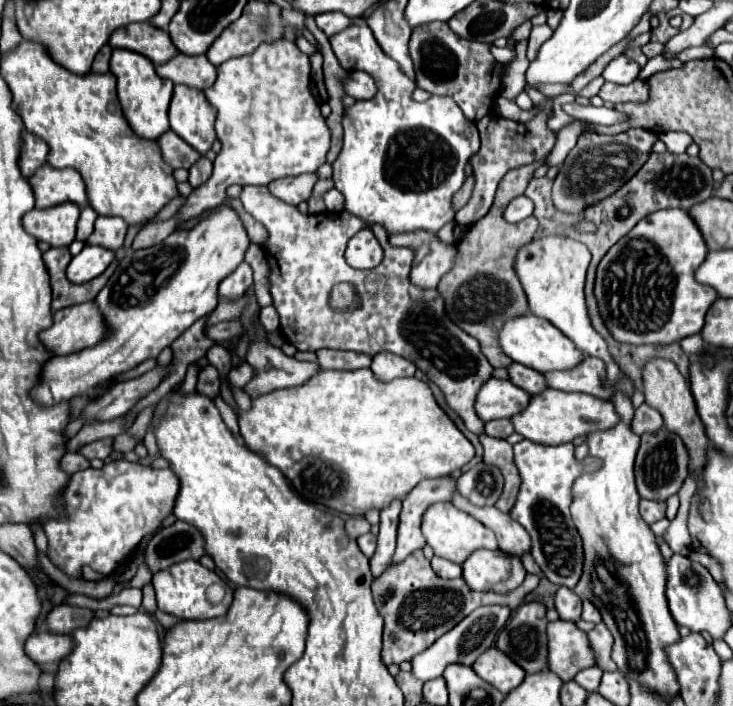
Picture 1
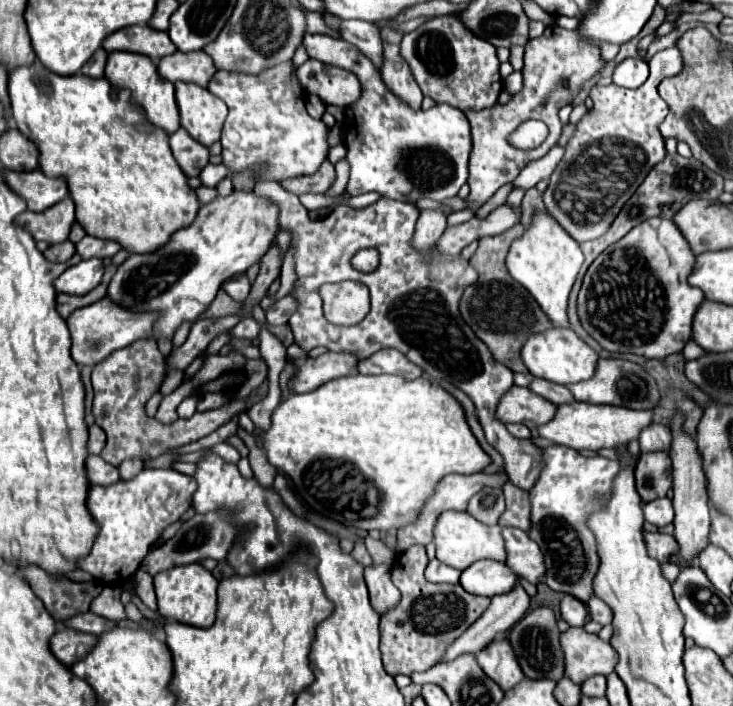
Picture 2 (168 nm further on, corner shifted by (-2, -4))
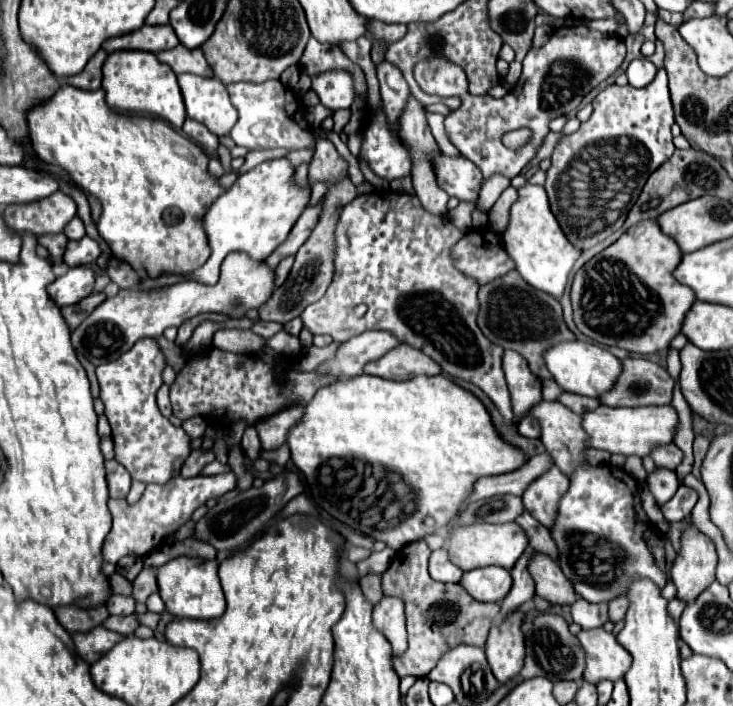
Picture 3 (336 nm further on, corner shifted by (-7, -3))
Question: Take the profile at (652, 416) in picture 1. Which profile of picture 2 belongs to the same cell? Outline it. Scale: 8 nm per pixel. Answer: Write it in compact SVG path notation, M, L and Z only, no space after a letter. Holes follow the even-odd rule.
M652 424L644 428L640 434L640 450L642 452L654 452L654 450L668 452L670 450L670 428L662 424Z

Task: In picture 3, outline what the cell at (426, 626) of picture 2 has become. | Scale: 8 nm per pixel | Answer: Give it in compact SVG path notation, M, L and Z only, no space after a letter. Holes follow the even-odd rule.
M423 539L401 547L389 569L383 573L383 593L397 595L405 601L409 647L403 655L393 657L393 669L399 677L425 677L437 661L457 645L483 647L493 621L499 617L499 603L481 603L473 599L461 585L437 583L427 573L427 559L431 549Z

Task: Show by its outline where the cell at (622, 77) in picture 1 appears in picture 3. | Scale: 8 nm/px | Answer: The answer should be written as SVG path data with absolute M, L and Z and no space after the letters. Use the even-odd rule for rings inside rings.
M645 57L631 61L627 71L625 71L625 75L629 79L629 85L633 85L633 87L645 87L647 83L653 81L655 73L657 73L657 67Z

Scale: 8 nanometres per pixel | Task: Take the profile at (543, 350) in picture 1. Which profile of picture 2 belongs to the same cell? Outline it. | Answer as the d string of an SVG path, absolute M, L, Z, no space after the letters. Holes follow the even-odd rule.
M552 328L542 334L534 334L526 340L522 348L522 360L526 362L528 370L536 378L544 378L554 384L576 384L582 380L588 380L594 376L596 364L598 364L598 354L576 336L574 330L570 328Z

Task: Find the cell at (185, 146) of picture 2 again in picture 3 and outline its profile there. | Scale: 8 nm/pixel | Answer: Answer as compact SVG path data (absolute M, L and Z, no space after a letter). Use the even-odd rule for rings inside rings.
M187 119L185 125L183 125L183 133L185 133L191 141L195 141L197 145L201 145L207 155L213 153L213 151L217 151L217 147L219 147L219 139L217 139L205 125L201 125L199 121Z

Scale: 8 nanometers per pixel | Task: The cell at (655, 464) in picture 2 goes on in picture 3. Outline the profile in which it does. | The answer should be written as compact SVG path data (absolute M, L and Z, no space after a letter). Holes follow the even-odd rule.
M655 467L655 471L647 477L647 487L659 505L667 503L679 487L677 473L667 467Z

